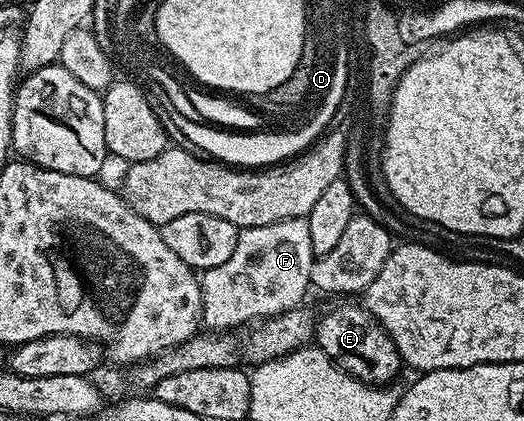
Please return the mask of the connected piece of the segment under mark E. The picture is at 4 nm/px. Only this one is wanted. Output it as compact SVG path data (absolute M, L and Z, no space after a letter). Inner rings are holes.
M338 301L327 315L318 315L314 328L314 339L320 350L344 373L359 379L370 387L385 387L393 384L398 370L404 364L392 337L372 317L372 313L361 302Z

